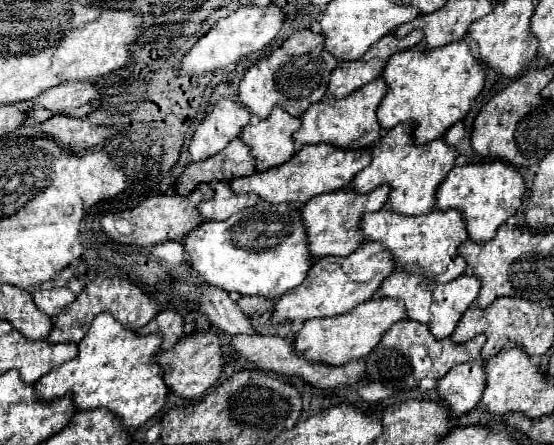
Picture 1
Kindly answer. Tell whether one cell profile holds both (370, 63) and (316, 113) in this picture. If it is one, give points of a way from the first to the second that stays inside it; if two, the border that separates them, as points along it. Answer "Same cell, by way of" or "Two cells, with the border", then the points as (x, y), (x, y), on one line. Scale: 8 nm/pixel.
Two cells, with the border (327, 96), (338, 99), (346, 98), (351, 92), (362, 88), (365, 84), (380, 77)

